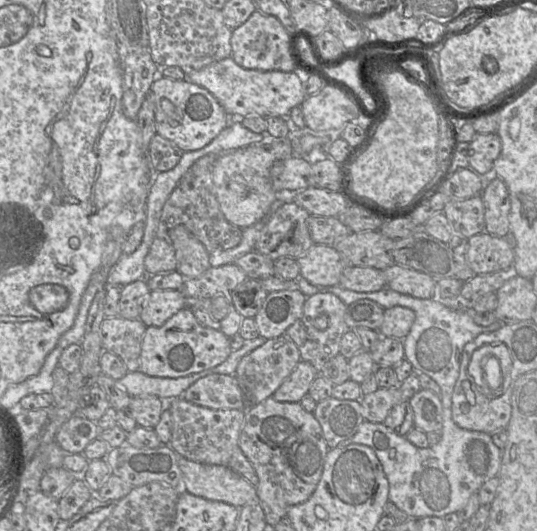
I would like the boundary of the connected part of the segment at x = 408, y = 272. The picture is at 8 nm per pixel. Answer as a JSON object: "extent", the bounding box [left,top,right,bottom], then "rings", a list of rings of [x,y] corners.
{"extent":[383,264,437,299],"rings":[[[396,264],[383,272],[387,287],[396,292],[420,299],[434,297],[437,281],[424,273]]]}

